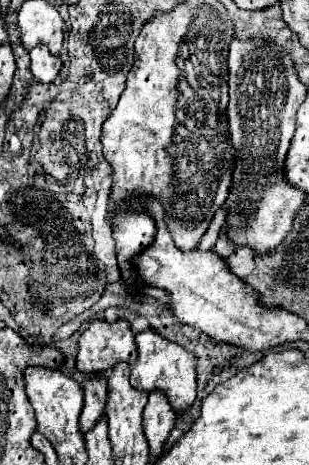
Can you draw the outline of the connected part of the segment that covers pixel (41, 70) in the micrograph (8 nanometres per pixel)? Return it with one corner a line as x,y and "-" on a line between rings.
38,45
30,51
32,57
32,75
40,81
40,83
52,83
56,79
56,75
62,69
62,61
58,55
52,55
48,51
46,45

